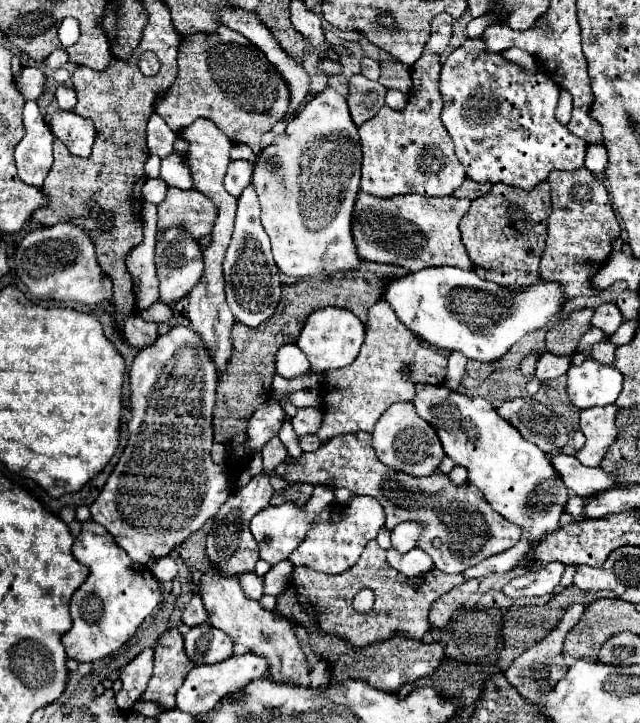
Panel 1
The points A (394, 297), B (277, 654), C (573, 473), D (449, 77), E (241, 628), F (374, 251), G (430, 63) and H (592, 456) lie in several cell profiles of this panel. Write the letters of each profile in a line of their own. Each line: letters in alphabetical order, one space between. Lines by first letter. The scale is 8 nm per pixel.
A
B E
C
D
F
G
H

